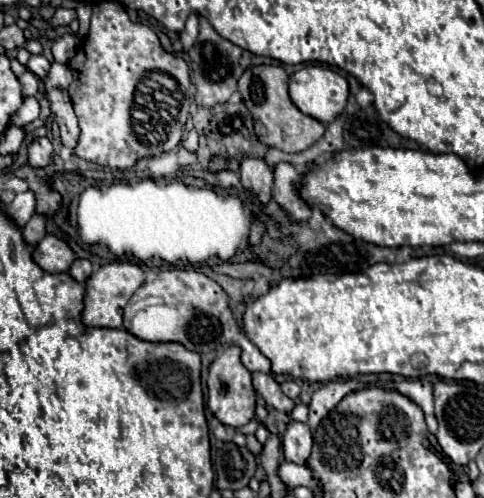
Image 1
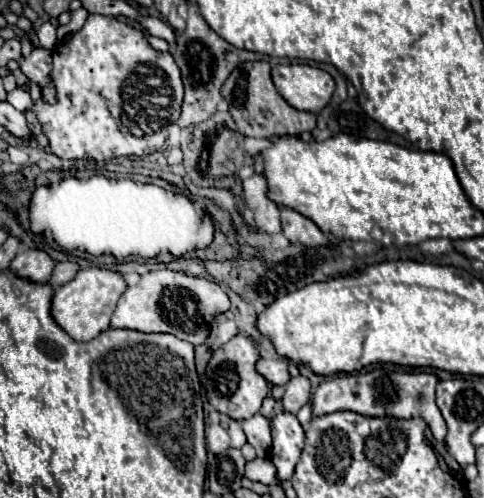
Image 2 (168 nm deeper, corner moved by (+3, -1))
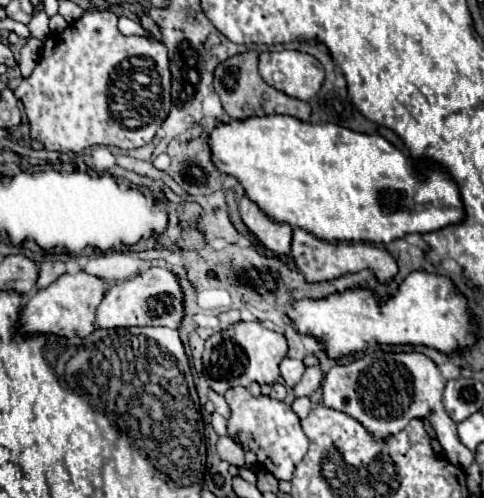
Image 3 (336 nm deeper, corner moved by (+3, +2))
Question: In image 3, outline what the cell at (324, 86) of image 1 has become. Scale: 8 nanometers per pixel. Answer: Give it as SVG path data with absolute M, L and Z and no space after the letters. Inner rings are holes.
M287 49L261 53L259 73L265 83L301 101L313 99L325 79L325 69L315 57Z

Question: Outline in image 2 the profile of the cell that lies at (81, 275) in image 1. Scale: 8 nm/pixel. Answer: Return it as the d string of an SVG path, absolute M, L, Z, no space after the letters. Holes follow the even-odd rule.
M57 262L55 264L55 268L53 268L53 272L51 272L51 278L49 278L49 284L55 288L55 284L57 286L63 286L65 282L69 282L75 274L79 272L79 266L75 264L75 262Z

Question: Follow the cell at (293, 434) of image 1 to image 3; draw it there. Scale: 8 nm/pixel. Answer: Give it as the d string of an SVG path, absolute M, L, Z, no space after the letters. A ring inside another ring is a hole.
M235 387L225 393L225 399L231 407L229 419L229 433L231 437L239 439L243 447L249 447L257 455L257 463L263 465L269 473L273 473L279 481L291 481L291 475L297 463L305 457L309 441L301 429L299 417L293 413L291 405L261 395L259 399L251 397L249 389Z

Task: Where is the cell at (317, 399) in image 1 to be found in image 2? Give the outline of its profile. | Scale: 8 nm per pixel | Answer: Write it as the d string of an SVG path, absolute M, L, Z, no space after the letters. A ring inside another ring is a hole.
M393 364L375 366L375 370L371 372L359 372L351 376L349 374L333 376L331 380L321 382L317 390L313 392L313 416L323 416L323 414L339 412L339 410L351 410L369 418L389 416L389 418L409 420L409 418L419 416L429 424L435 440L445 444L447 424L435 404L437 382L439 378L431 372L409 372L409 370L395 368Z

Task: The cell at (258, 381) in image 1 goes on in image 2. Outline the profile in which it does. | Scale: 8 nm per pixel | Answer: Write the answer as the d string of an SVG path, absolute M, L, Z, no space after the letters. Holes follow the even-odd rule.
M297 376L297 378L291 378L289 386L285 388L283 406L287 412L297 414L297 410L303 404L307 404L309 398L311 398L311 382L305 376Z

